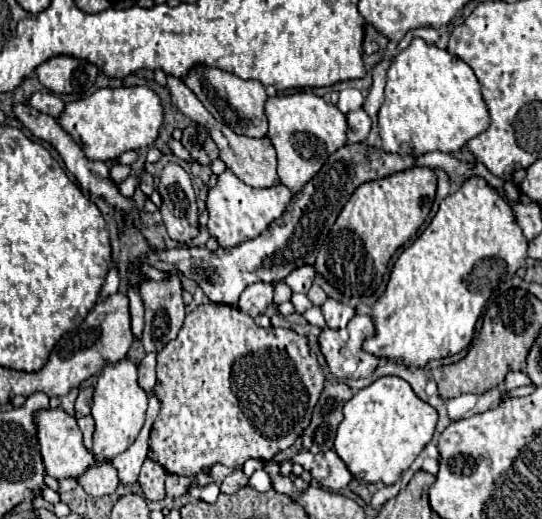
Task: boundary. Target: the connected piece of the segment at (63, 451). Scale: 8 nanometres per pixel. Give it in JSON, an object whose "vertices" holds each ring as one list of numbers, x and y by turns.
{"vertices":[[42,408,34,412,34,424,38,430,38,446,44,460,44,470,60,480,60,478,78,478,88,466,96,464,92,452,88,452,82,444,82,432,78,430,76,418,66,414,62,408]]}

